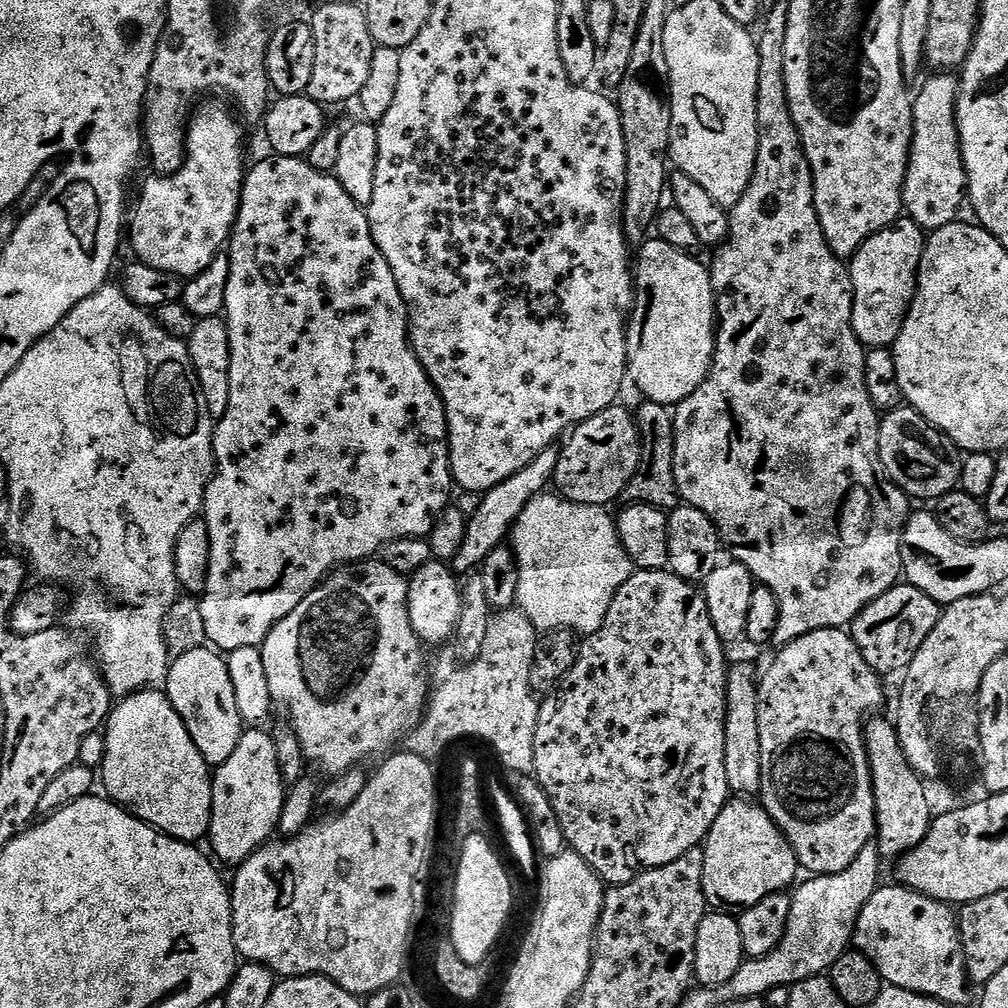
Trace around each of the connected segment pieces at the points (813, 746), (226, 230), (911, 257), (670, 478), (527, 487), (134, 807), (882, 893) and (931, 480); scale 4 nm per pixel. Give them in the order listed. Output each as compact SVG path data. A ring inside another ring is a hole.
M827 628L826 630L814 630L810 634L802 634L802 638L798 638L794 642L783 645L779 649L780 653L772 660L772 665L769 666L758 680L758 687L756 693L758 694L758 738L760 739L760 745L762 746L762 786L760 787L759 795L764 796L762 799L763 807L768 809L770 818L777 824L780 831L784 833L784 837L790 842L790 846L794 850L796 855L796 863L801 869L804 868L808 871L808 874L812 876L829 876L830 874L838 874L842 870L846 870L846 866L850 866L850 862L854 862L854 858L858 858L858 854L862 854L862 850L866 845L873 843L874 837L877 835L878 829L876 826L876 795L872 789L872 767L868 764L868 746L864 743L864 729L866 727L866 721L873 715L872 712L880 703L884 700L884 692L880 689L881 677L875 672L875 670L866 662L866 658L862 656L862 650L858 648L855 640L851 635L843 628Z
M203 104L191 113L188 122L184 165L173 176L153 175L152 180L146 181L144 193L136 204L136 213L133 216L131 213L130 216L135 259L154 270L181 278L202 274L208 269L210 262L214 262L214 258L225 251L236 226L236 217L240 215L240 195L246 175L244 140L240 137L239 122L232 117L233 109L223 108L220 104Z
M901 218L895 220L890 227L884 228L860 247L855 256L850 260L850 271L852 274L852 325L856 336L865 349L874 348L891 349L896 343L898 334L904 325L904 319L912 309L912 299L916 297L916 281L920 278L920 263L926 243L925 229L920 228L910 219Z
M651 402L641 403L640 409L635 409L636 427L640 430L642 447L640 449L640 468L634 474L632 481L628 483L624 491L623 499L637 504L653 504L655 508L671 510L681 503L680 491L674 482L674 438L676 437L676 426L674 416L665 405Z
M555 447L542 450L542 454L538 454L538 458L534 458L534 462L530 462L530 466L518 470L510 478L506 478L506 482L498 482L498 486L494 486L489 492L483 493L481 506L467 521L463 544L450 561L450 566L457 575L463 576L471 569L473 571L484 562L490 551L503 545L512 525L522 514L522 510L526 510L529 502L547 489L544 488L547 484L549 487L553 483L559 457L560 453Z
M145 690L123 697L108 713L107 728L108 733L104 736L103 791L151 828L157 828L175 840L203 841L212 827L213 773L202 758L198 746L194 746L194 738L190 738L182 718L174 710L167 695L160 690Z
M881 886L877 888L876 893L870 898L870 902L866 902L866 906L862 910L862 914L856 923L856 935L854 937L855 947L870 958L873 966L880 971L880 976L885 982L891 985L891 987L917 992L919 996L929 996L932 1000L941 1000L946 1006L966 1003L968 1000L970 981L968 979L968 963L964 957L964 937L960 935L960 918L957 909L953 907L953 905L943 904L941 900L935 900L921 892L915 892L903 886L895 887L896 888L887 888L887 886Z
M901 406L893 408L881 419L880 422L880 457L884 468L888 471L888 477L899 486L909 497L935 502L948 492L955 492L960 488L960 475L964 461L962 453L956 443L949 436L939 432L922 414L918 414L913 408Z

